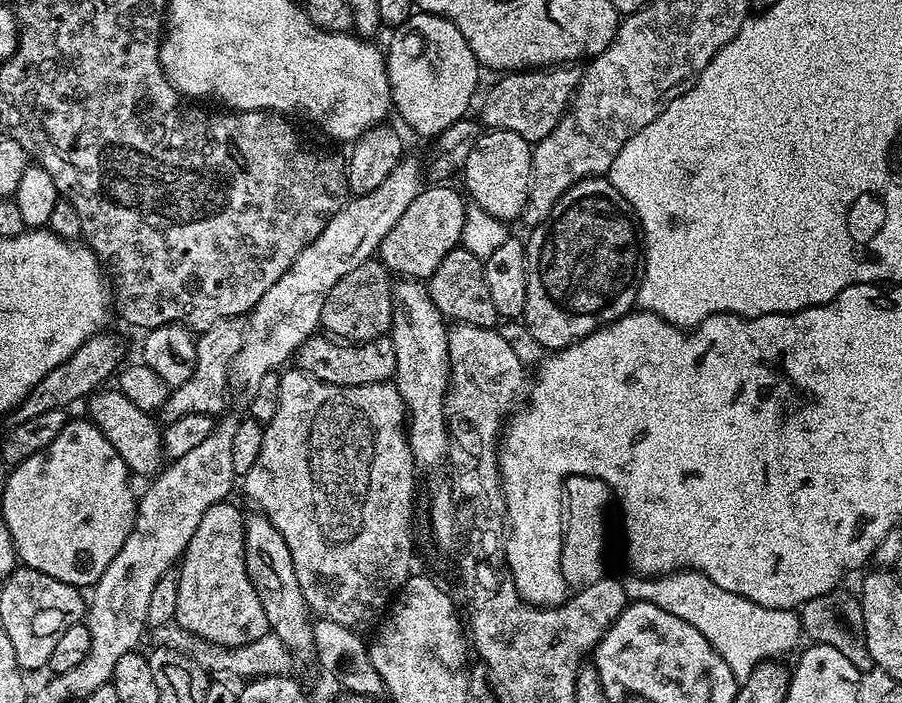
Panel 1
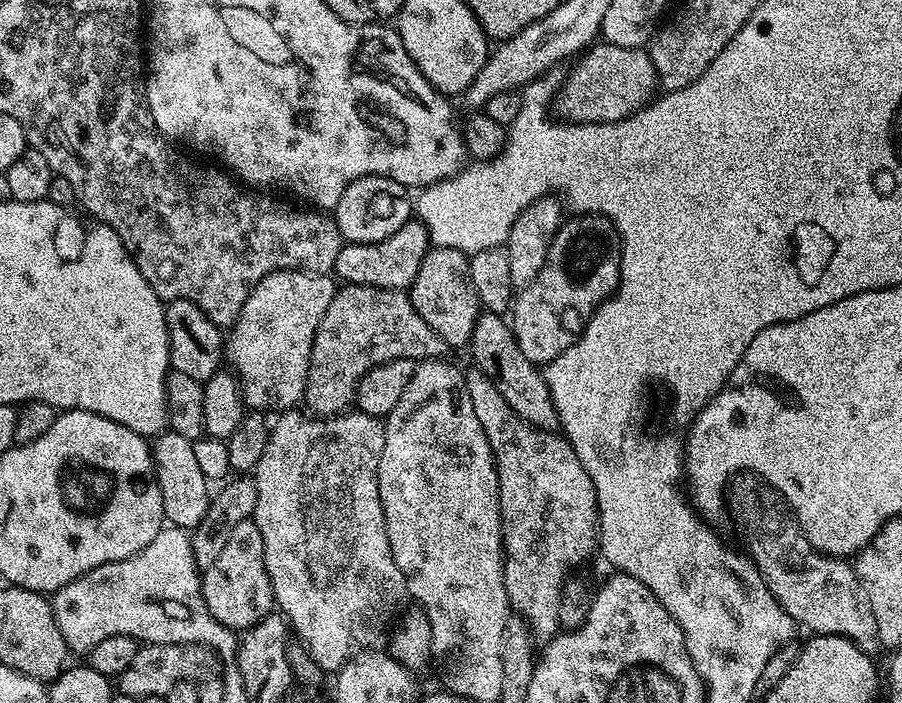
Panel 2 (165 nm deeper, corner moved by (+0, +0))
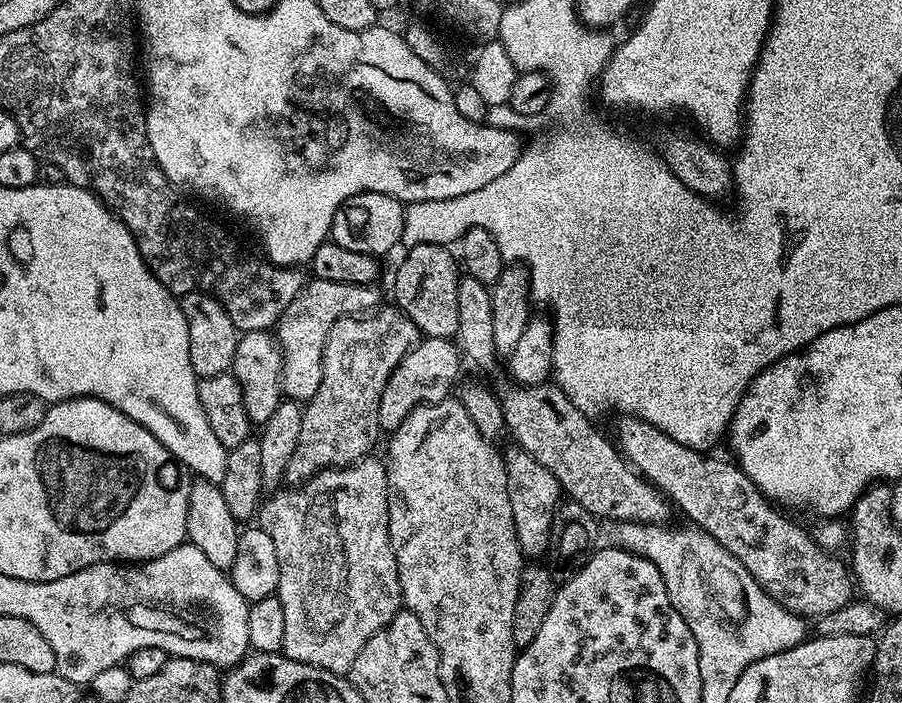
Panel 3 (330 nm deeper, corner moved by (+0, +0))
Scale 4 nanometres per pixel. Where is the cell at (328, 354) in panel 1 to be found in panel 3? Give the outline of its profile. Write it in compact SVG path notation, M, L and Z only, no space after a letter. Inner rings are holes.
M433 336L421 339L415 348L411 348L402 358L402 362L398 362L398 366L390 374L390 378L386 382L386 386L382 390L382 398L378 402L378 422L380 423L381 433L391 434L396 431L398 426L402 426L402 422L409 414L420 404L437 404L439 400L449 399L448 392L457 387L460 376L460 360L462 361L462 353L451 339L443 340L442 338L434 338Z

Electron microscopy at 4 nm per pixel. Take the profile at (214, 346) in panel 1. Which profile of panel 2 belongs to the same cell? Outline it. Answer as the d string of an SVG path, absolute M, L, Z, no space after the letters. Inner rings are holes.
M290 268L266 274L252 288L224 346L227 363L232 363L231 371L240 381L249 409L260 414L283 414L303 401L314 334L337 291L337 281L331 275Z

